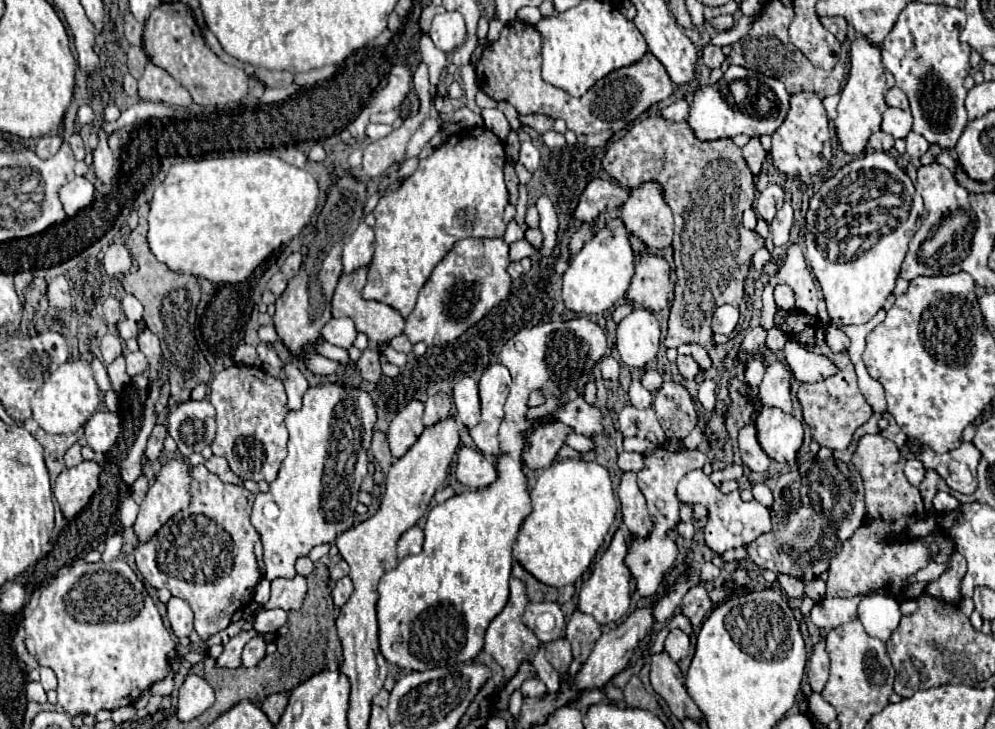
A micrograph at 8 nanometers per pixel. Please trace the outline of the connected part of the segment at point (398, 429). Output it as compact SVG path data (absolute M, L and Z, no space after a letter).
M413 399L391 421L389 431L387 431L387 441L389 441L389 447L391 447L391 455L395 459L403 457L407 453L407 449L423 433L425 427L421 427L421 413L423 413L423 403Z

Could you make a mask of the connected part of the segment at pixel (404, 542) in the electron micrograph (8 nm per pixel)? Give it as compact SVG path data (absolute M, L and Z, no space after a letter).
M411 527L409 531L405 531L399 539L399 545L397 545L397 553L399 553L399 559L403 559L405 555L415 555L419 553L423 547L423 529L421 527Z

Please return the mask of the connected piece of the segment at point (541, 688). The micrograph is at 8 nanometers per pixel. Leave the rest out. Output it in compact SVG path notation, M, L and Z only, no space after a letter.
M529 679L521 685L521 693L523 697L533 697L533 699L541 699L543 695L547 695L547 687L541 679Z

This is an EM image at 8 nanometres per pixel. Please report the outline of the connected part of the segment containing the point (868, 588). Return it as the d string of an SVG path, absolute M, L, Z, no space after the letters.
M863 435L857 443L857 449L851 457L853 465L863 477L865 485L865 507L867 507L867 517L863 525L853 533L851 539L843 543L841 553L837 553L831 559L829 565L829 577L827 577L827 593L825 597L855 597L855 595L869 595L869 593L881 593L887 597L901 597L903 593L903 583L909 575L915 571L923 569L929 559L937 563L945 563L947 569L945 573L929 583L929 595L943 599L947 603L957 603L961 599L961 579L967 571L967 561L963 559L961 553L953 551L951 555L939 553L933 555L927 545L919 543L915 537L905 537L909 541L897 541L893 529L903 529L911 525L911 521L925 519L925 507L923 499L917 487L913 487L905 475L905 459L897 445L883 435Z

